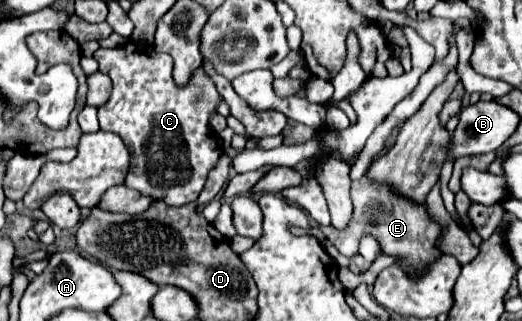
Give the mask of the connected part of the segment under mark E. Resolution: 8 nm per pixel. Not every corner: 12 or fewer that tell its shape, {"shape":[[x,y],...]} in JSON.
{"shape":[[367,176],[351,184],[345,232],[321,226],[343,256],[365,232],[403,272],[437,260],[441,228],[415,204]]}

